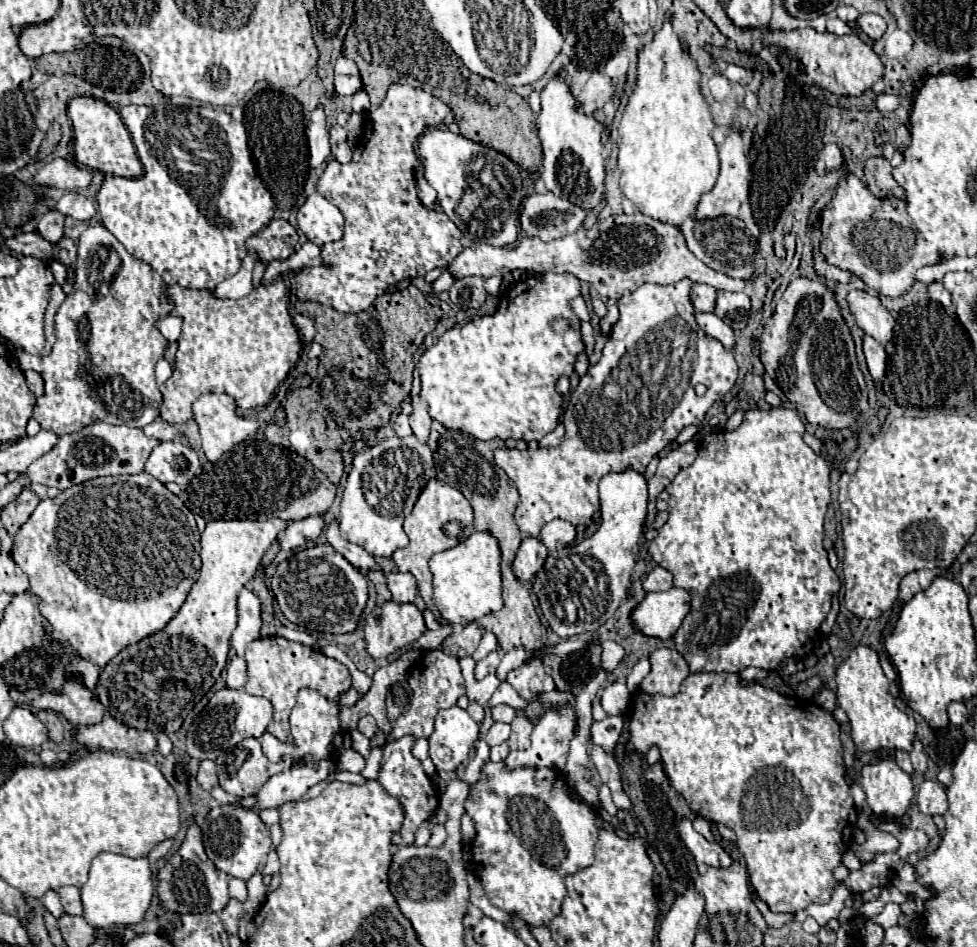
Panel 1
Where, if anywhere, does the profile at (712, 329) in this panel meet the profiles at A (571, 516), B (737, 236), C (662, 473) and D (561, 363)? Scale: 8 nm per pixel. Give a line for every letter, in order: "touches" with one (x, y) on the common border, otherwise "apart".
A: touches (708, 334)
B: apart
C: apart
D: apart

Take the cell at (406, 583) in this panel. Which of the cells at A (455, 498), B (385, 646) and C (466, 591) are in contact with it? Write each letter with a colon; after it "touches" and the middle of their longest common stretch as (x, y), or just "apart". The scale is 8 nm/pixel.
A: touches (411, 574)
B: touches (401, 604)
C: apart

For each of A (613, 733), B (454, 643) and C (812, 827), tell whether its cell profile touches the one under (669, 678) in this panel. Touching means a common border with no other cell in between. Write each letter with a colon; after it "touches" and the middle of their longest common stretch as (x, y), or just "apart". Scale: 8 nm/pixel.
A: apart
B: apart
C: touches (665, 694)

